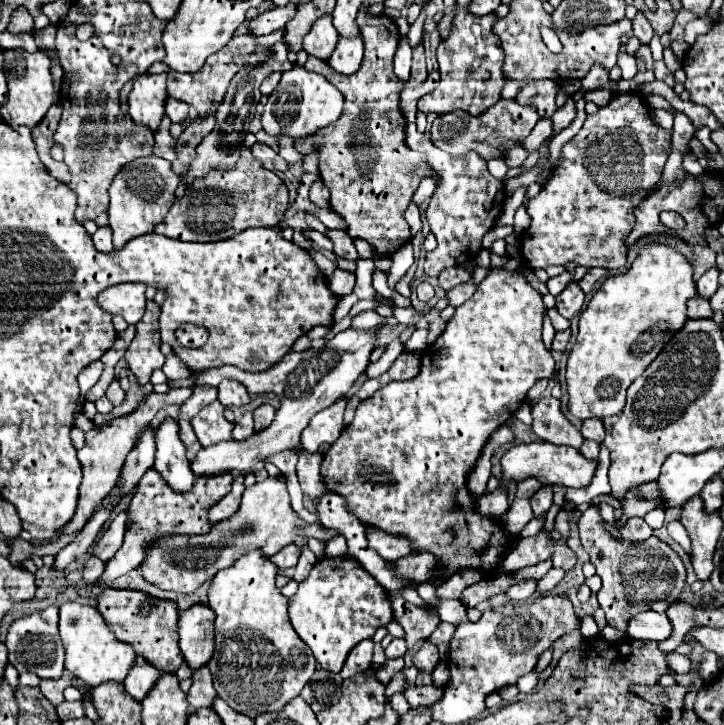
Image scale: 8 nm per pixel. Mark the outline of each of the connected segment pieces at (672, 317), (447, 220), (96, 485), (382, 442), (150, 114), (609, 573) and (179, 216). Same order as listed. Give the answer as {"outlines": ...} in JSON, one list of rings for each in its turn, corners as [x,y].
{"outlines":[[[[649,244],[641,250],[639,258],[625,274],[609,276],[601,288],[593,294],[585,312],[579,318],[579,334],[567,360],[567,392],[569,412],[575,418],[607,418],[623,412],[627,388],[643,374],[643,370],[657,358],[661,348],[687,320],[687,298],[695,296],[697,288],[693,282],[691,264],[673,248],[661,244]]],[[[419,132],[415,134],[415,142],[409,142],[409,146],[413,150],[423,152],[427,156],[429,166],[439,176],[439,184],[425,210],[429,228],[433,236],[437,238],[437,248],[429,252],[425,258],[425,274],[439,276],[443,268],[463,266],[475,260],[475,256],[481,250],[483,236],[495,226],[501,214],[501,204],[505,200],[505,188],[501,180],[489,174],[487,160],[483,160],[483,156],[479,156],[477,152],[467,152],[463,156],[451,156],[439,150],[431,142],[429,134],[419,134]]],[[[171,388],[165,394],[157,394],[151,392],[145,396],[145,400],[135,408],[135,412],[125,414],[121,418],[113,418],[101,426],[95,426],[93,430],[89,430],[85,434],[85,446],[77,450],[77,458],[83,466],[83,482],[79,488],[79,504],[77,504],[77,512],[71,520],[71,524],[67,524],[67,528],[63,528],[63,534],[67,532],[79,532],[87,520],[93,514],[93,508],[111,492],[111,488],[115,486],[115,482],[119,480],[123,462],[127,458],[127,452],[131,452],[131,448],[135,446],[135,436],[139,436],[139,428],[145,428],[153,416],[167,404],[181,404],[191,396],[191,390],[183,390],[183,388]]],[[[491,270],[487,274],[487,278],[477,286],[477,292],[455,310],[455,316],[447,322],[447,328],[443,330],[443,334],[425,348],[425,352],[421,354],[421,368],[419,374],[411,380],[399,380],[399,382],[389,382],[387,386],[379,388],[371,398],[367,398],[365,402],[359,404],[359,408],[355,410],[355,418],[349,426],[345,426],[345,430],[341,432],[339,440],[335,444],[331,444],[331,448],[325,452],[323,456],[323,480],[327,482],[327,488],[331,492],[339,492],[345,500],[349,510],[363,522],[375,528],[385,530],[387,534],[393,536],[401,536],[407,538],[413,546],[413,550],[417,552],[431,552],[437,556],[439,566],[436,572],[443,574],[457,574],[457,572],[467,572],[467,570],[477,570],[481,574],[487,572],[495,572],[501,564],[501,558],[513,548],[513,544],[517,542],[517,536],[509,536],[505,532],[505,528],[501,526],[499,520],[491,518],[491,516],[483,516],[477,506],[475,500],[467,488],[467,476],[475,466],[475,460],[480,455],[481,449],[487,442],[487,436],[497,430],[501,424],[505,424],[511,416],[515,416],[517,408],[523,404],[523,400],[527,398],[527,392],[533,388],[533,384],[539,378],[549,378],[555,370],[555,360],[551,356],[551,352],[545,348],[543,340],[541,340],[541,322],[543,322],[543,298],[537,290],[533,290],[525,276],[519,272],[507,272],[507,270]]],[[[139,74],[133,80],[133,90],[129,94],[129,116],[137,124],[147,124],[151,130],[159,128],[163,118],[163,100],[167,98],[165,86],[167,74]]],[[[597,504],[589,506],[589,510],[583,512],[579,520],[579,536],[583,548],[591,556],[591,564],[597,568],[597,574],[603,580],[603,588],[597,592],[597,598],[609,626],[625,630],[631,616],[637,616],[645,610],[667,612],[673,602],[681,600],[687,580],[685,564],[681,562],[679,554],[657,536],[649,536],[643,542],[629,542],[611,536],[611,532],[605,530],[605,522],[599,514]]],[[[239,158],[235,168],[213,168],[207,176],[195,178],[185,194],[175,200],[167,218],[155,226],[155,232],[185,242],[219,242],[247,228],[277,226],[287,204],[287,188],[277,174],[263,168],[255,158]]]]}

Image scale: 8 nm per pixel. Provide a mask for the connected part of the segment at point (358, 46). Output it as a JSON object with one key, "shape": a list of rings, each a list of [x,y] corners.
{"shape":[[[339,36],[335,52],[329,58],[329,64],[341,74],[353,74],[361,66],[361,60],[363,60],[361,36],[353,36],[353,38]]]}

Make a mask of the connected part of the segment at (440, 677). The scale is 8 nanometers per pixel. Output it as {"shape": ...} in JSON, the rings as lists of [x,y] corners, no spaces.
{"shape":[[[441,660],[441,662],[435,666],[435,670],[431,672],[431,676],[433,676],[433,684],[435,684],[435,686],[445,686],[445,684],[447,684],[447,678],[449,678],[447,662]]]}

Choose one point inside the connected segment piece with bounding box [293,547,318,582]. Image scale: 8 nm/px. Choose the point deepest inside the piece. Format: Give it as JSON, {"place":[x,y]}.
{"place":[307,559]}

